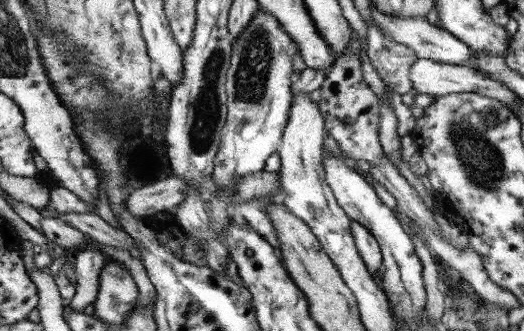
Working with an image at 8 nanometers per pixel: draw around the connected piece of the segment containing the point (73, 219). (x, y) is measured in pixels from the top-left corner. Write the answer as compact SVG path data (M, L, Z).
M56 213L54 218L64 220L70 226L82 230L82 233L87 233L97 243L116 247L116 249L129 250L133 246L136 247L134 238L128 236L121 228L110 227L94 213Z

